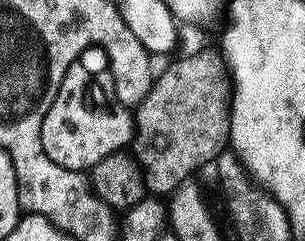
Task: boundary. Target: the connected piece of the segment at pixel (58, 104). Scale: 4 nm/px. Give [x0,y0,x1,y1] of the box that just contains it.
[41,62,135,173]

